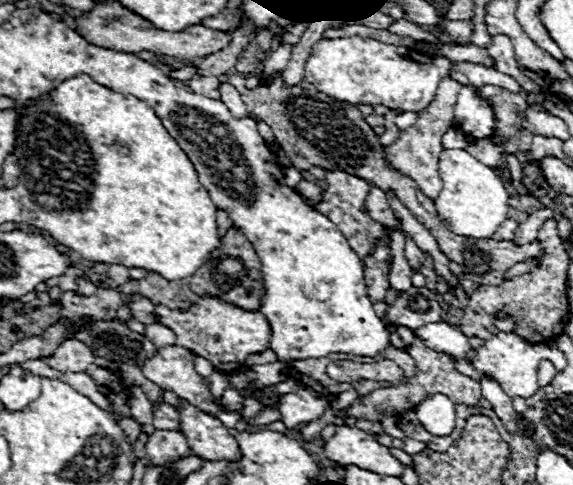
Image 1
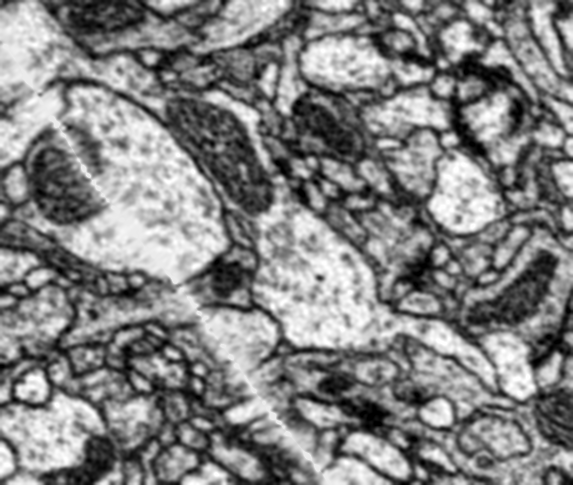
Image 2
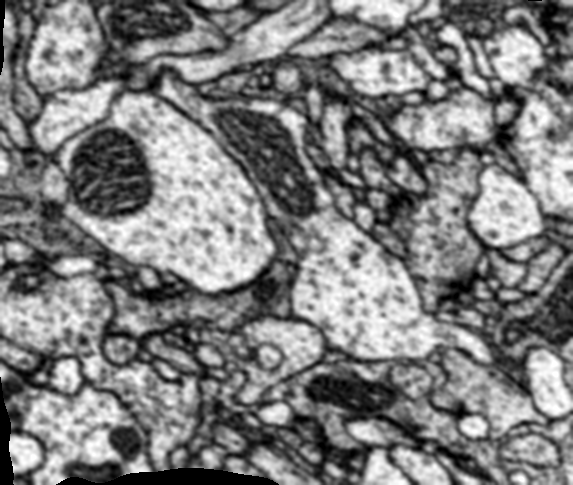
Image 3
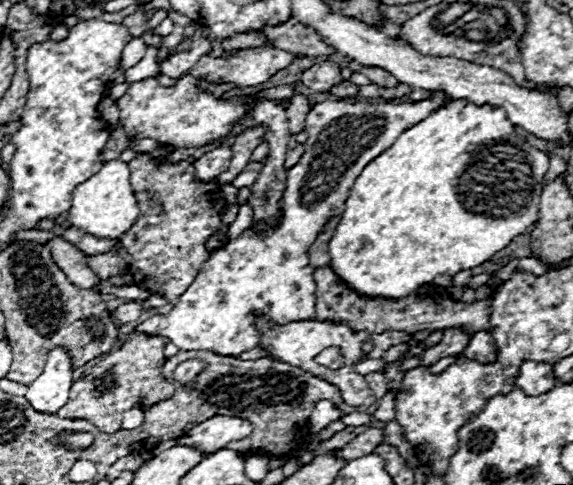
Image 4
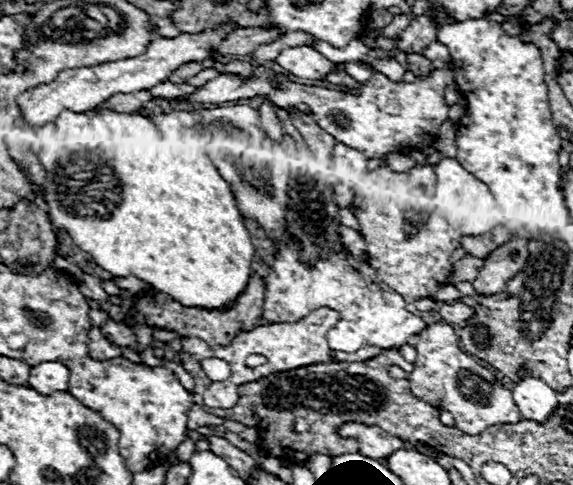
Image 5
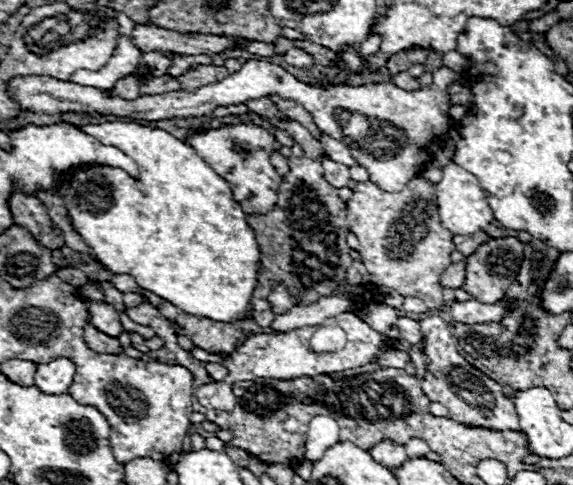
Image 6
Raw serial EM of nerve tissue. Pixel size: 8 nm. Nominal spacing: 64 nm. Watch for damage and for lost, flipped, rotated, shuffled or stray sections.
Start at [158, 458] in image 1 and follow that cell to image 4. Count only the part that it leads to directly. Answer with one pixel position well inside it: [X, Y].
[403, 476]

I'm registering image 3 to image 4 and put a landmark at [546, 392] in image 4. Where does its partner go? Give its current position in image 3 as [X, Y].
[59, 389]

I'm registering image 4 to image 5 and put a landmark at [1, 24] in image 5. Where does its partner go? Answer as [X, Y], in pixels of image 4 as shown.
[565, 25]

